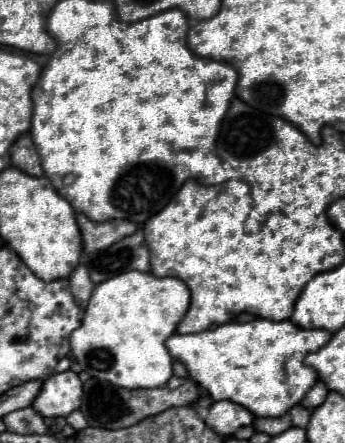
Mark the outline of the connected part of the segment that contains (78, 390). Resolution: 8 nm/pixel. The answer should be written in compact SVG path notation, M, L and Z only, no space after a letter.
M73 371L55 373L47 377L41 385L33 409L43 417L67 417L71 411L79 409L83 395L83 383Z

